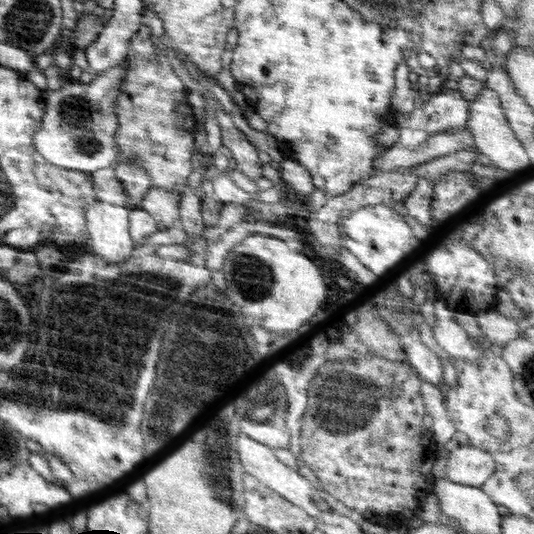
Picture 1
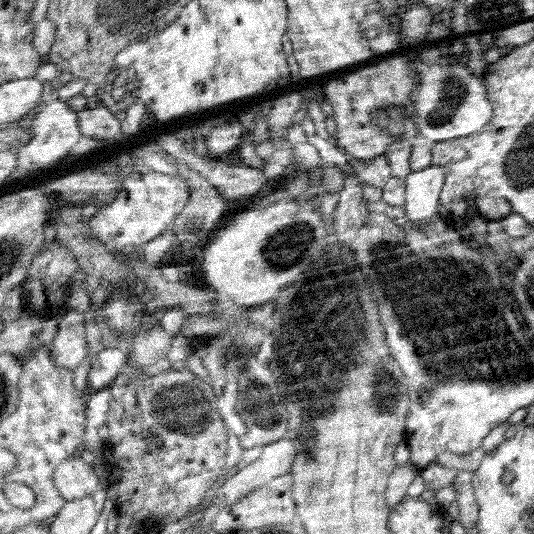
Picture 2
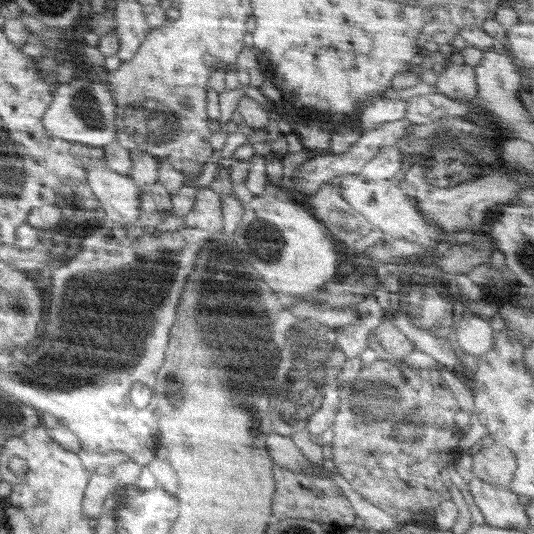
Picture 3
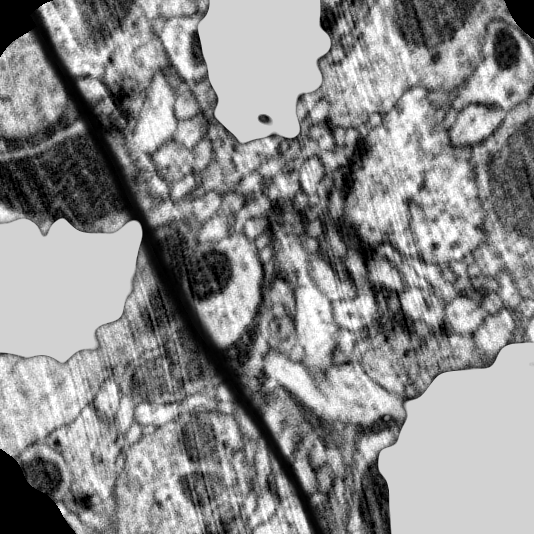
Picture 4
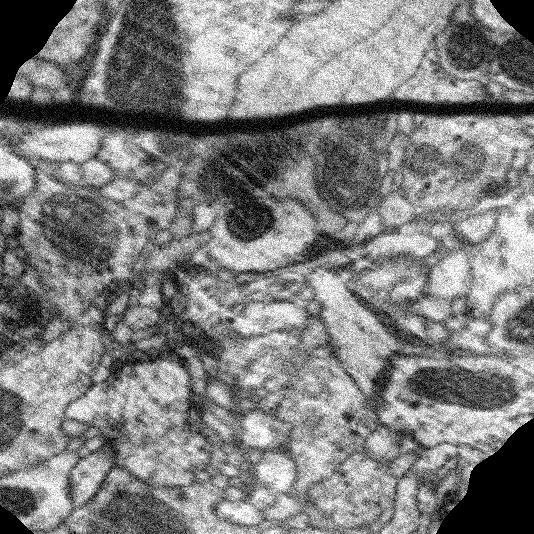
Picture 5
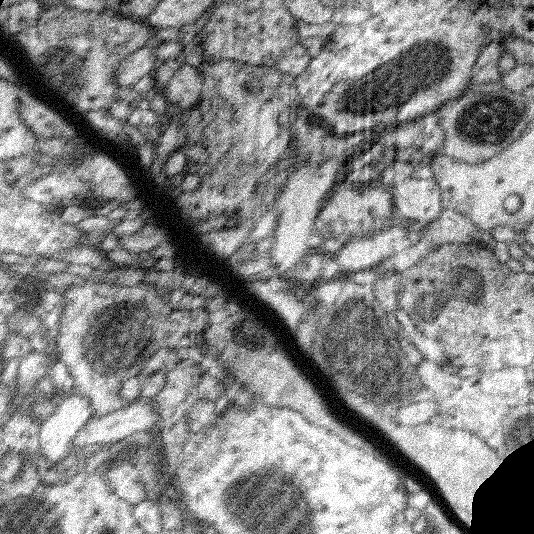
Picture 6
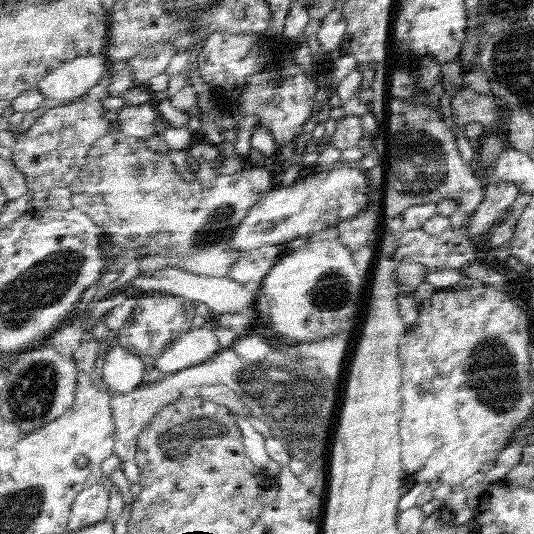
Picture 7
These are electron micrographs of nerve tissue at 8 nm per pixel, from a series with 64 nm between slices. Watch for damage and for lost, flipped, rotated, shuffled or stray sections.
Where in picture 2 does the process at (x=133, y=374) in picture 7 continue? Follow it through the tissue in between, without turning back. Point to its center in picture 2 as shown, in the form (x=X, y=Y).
(x=68, y=350)

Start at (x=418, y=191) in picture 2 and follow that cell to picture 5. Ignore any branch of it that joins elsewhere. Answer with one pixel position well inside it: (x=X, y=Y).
(x=76, y=143)

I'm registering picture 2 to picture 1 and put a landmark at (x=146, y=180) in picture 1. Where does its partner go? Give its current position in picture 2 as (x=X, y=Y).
(x=383, y=148)

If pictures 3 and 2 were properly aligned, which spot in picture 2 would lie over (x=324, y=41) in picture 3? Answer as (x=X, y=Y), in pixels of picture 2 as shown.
(x=222, y=68)

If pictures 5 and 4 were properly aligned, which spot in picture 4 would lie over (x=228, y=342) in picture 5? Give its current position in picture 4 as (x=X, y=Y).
(x=330, y=277)

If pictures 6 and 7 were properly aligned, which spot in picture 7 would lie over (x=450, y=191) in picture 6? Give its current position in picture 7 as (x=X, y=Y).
(x=97, y=394)

